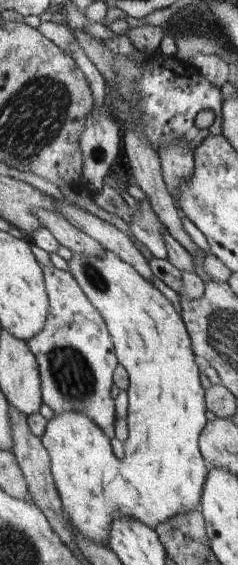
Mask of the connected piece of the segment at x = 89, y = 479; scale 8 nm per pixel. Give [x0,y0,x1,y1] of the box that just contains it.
[41,250,208,545]

